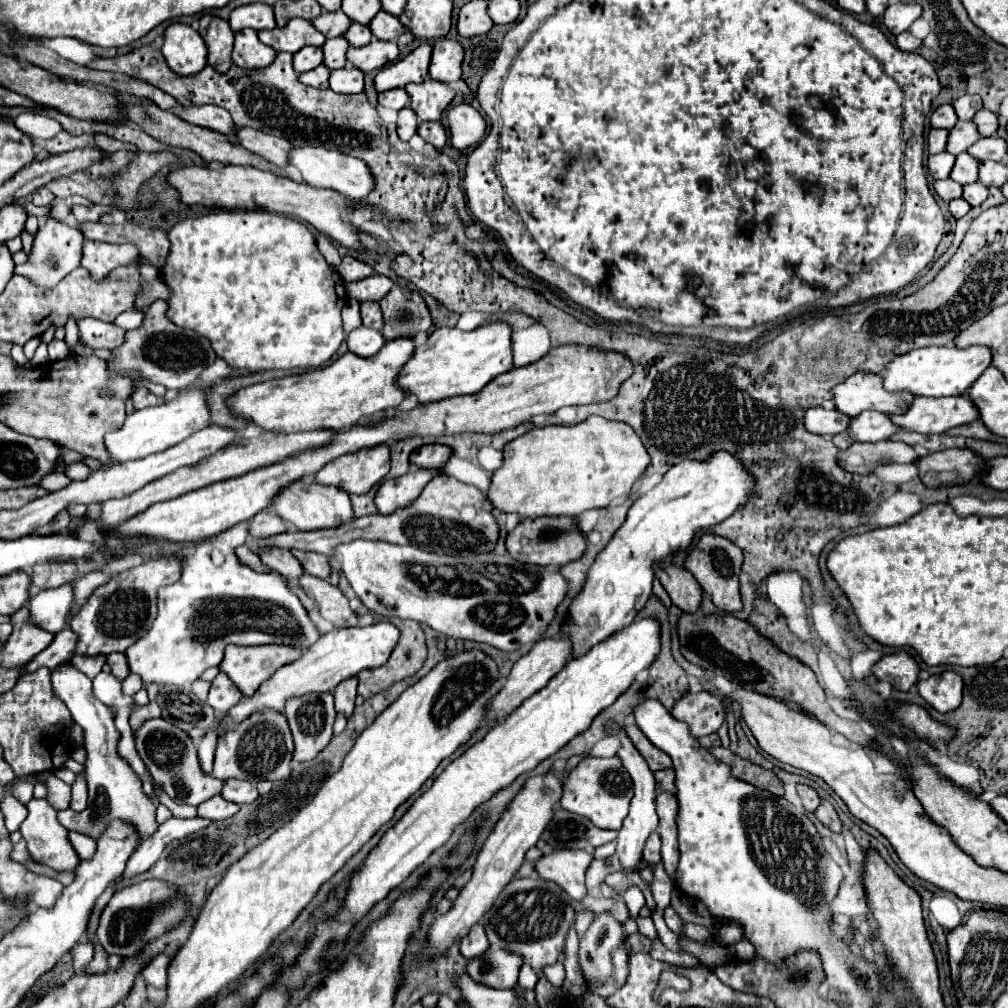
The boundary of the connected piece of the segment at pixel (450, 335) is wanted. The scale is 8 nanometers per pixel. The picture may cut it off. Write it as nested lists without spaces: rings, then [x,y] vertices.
[[[488,323],[474,331],[440,327],[428,337],[424,345],[414,349],[412,357],[398,373],[396,385],[406,393],[416,395],[420,405],[456,395],[472,395],[496,375],[512,369],[510,333],[512,331],[506,323]]]

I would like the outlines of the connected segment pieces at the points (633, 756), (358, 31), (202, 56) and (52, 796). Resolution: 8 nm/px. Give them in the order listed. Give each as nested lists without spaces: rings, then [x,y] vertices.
[[[622,735],[620,741],[622,741],[622,747],[618,751],[618,757],[622,759],[624,767],[628,769],[628,773],[630,773],[630,777],[634,781],[634,797],[632,797],[632,803],[630,803],[630,813],[624,819],[622,829],[618,831],[616,855],[620,859],[620,863],[622,863],[622,869],[626,873],[632,873],[634,865],[642,859],[640,851],[644,849],[644,843],[646,843],[648,835],[652,831],[656,831],[656,803],[654,803],[654,799],[656,799],[656,785],[654,785],[654,773],[650,771],[648,763],[644,763],[644,757],[636,751],[636,747],[632,747],[632,741],[626,735]]]
[[[352,23],[348,27],[348,31],[344,33],[344,39],[348,39],[350,47],[364,47],[372,41],[372,33],[368,25],[360,25],[360,23]]]
[[[172,23],[166,29],[162,55],[168,63],[168,67],[176,75],[190,77],[190,75],[200,73],[208,65],[206,53],[208,53],[208,49],[206,49],[204,39],[190,25]]]
[[[54,773],[48,775],[45,785],[48,792],[48,803],[52,803],[54,807],[58,807],[58,811],[66,809],[68,803],[71,801],[71,786],[66,785],[62,779],[58,779]]]

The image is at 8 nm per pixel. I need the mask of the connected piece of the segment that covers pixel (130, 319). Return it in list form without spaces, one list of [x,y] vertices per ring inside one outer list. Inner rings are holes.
[[[130,309],[130,311],[126,311],[126,313],[120,313],[118,319],[114,319],[114,323],[116,323],[118,327],[122,327],[122,329],[128,331],[128,329],[138,329],[140,323],[142,323],[142,319],[144,319],[144,313],[138,313],[138,311]]]

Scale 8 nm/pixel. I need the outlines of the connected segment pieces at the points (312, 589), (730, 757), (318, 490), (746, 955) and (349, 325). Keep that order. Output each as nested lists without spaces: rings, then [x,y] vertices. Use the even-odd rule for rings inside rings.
[[[302,575],[298,579],[298,585],[310,595],[314,597],[314,601],[318,603],[320,615],[328,621],[334,623],[336,629],[344,629],[344,627],[354,627],[358,623],[358,615],[350,609],[346,595],[338,589],[332,587],[328,581],[324,579],[316,579],[312,575]]]
[[[716,747],[716,749],[712,749],[712,753],[718,761],[732,765],[732,773],[736,777],[740,777],[740,779],[744,779],[744,781],[748,781],[748,783],[752,783],[760,789],[772,791],[774,795],[780,795],[780,797],[784,795],[782,781],[776,777],[774,771],[764,769],[764,767],[760,767],[760,765],[748,761],[748,759],[742,759],[740,755],[736,755],[736,753],[732,753],[730,749],[724,749],[724,747]]]
[[[312,481],[292,483],[292,487],[288,487],[288,491],[280,493],[280,499],[276,499],[274,509],[284,521],[292,523],[300,531],[332,529],[332,527],[338,527],[354,517],[348,493],[340,491],[338,487],[320,487],[320,485],[314,485]]]
[[[740,939],[736,945],[734,945],[734,953],[740,961],[750,961],[754,957],[754,947],[748,939]]]
[[[348,299],[348,303],[342,309],[342,319],[344,319],[344,333],[348,335],[356,327],[360,327],[360,303],[356,299]]]

